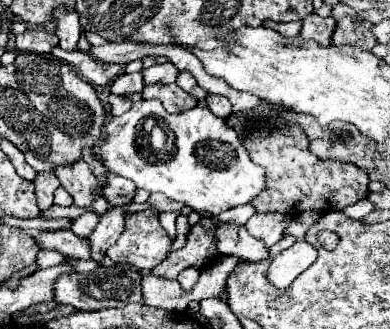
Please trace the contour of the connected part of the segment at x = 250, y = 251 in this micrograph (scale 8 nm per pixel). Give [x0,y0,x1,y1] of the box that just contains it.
[214,220,268,260]

